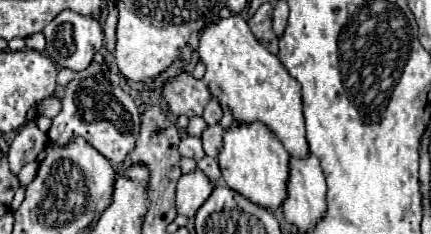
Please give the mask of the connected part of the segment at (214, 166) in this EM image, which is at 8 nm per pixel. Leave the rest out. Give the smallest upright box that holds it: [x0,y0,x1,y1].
[197,156,221,182]

